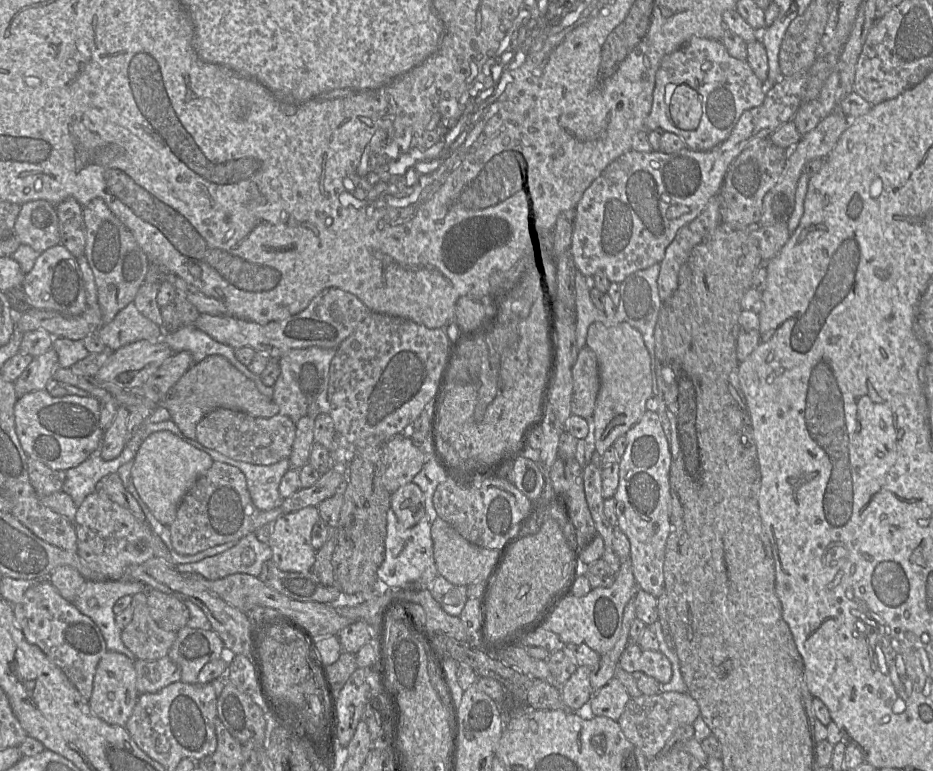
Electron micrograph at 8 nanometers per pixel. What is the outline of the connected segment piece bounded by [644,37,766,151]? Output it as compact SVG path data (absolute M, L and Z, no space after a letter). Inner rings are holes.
M692 37L678 50L666 55L656 72L652 106L644 128L647 131L661 128L680 136L693 151L708 151L725 141L731 134L742 113L761 105L766 96L766 85L754 74L746 60L729 55L720 40ZM687 84L700 95L702 116L694 130L677 128L667 114L666 86Z

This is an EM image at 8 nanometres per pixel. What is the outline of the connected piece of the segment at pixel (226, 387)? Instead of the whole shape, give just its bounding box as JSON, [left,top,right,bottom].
[162,355,279,440]

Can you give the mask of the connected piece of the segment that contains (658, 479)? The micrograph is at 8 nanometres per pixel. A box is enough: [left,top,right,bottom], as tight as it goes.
[614,410,671,598]

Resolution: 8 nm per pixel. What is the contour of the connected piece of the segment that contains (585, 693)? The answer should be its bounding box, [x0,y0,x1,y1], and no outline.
[557,666,591,711]

